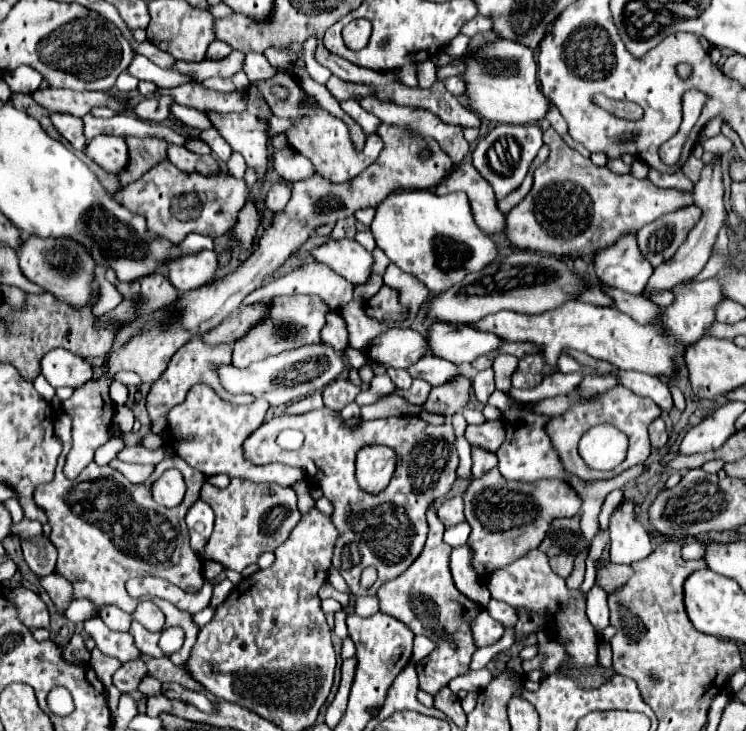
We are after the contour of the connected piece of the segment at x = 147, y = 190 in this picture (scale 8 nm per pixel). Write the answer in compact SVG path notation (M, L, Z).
M163 160L145 172L139 180L127 184L123 190L115 192L113 198L129 212L139 214L147 220L147 230L153 236L167 238L171 244L181 244L187 234L203 234L219 238L235 226L239 206L247 200L247 186L243 180L229 176L223 170L213 174L181 172L171 162Z

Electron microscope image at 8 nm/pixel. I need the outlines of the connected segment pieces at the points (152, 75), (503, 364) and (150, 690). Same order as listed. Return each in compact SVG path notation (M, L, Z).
M135 56L133 62L131 62L129 68L127 68L127 74L135 76L137 80L149 80L149 82L157 84L157 88L163 88L163 86L171 88L171 86L175 86L175 84L179 84L179 82L181 82L181 84L183 84L183 82L192 82L192 78L189 78L189 76L183 76L183 74L179 74L179 72L163 70L163 68L159 68L157 64L149 62L145 56Z
M499 354L499 356L493 360L495 388L501 390L501 392L503 392L505 396L509 396L509 398L511 398L511 394L509 394L509 390L511 390L511 374L515 372L517 362L519 362L519 358L509 356L509 354Z
M145 676L143 678L143 694L155 696L159 692L161 692L161 682L157 678L153 678L153 676Z

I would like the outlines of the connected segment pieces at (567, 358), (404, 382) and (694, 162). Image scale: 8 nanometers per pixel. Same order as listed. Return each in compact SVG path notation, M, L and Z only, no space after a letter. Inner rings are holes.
M563 354L563 356L559 356L557 366L559 366L561 372L575 372L575 370L581 370L581 366L577 364L577 360L575 360L571 354Z
M391 368L391 370L387 370L387 374L389 374L389 378L393 380L393 384L399 390L409 390L411 388L411 376L407 374L407 370L395 370L395 368Z
M689 156L687 158L687 162L681 166L681 174L685 174L693 184L699 180L699 172L701 172L701 168L703 168L703 162L699 160L699 158L695 158L695 156Z

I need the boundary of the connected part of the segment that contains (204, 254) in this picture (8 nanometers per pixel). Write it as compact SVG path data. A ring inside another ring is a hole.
M201 250L185 256L177 256L165 262L169 282L179 290L179 294L195 290L213 278L217 270L217 254L211 250Z

